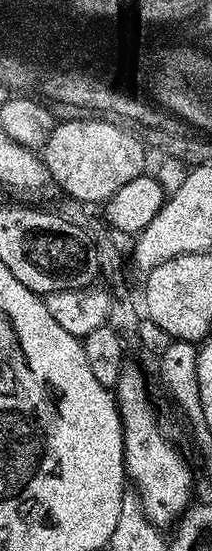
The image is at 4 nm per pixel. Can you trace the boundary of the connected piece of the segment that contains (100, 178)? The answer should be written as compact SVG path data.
M99 117L60 121L41 151L51 182L79 202L106 202L129 180L144 173L143 146L132 134L130 129L122 130Z

